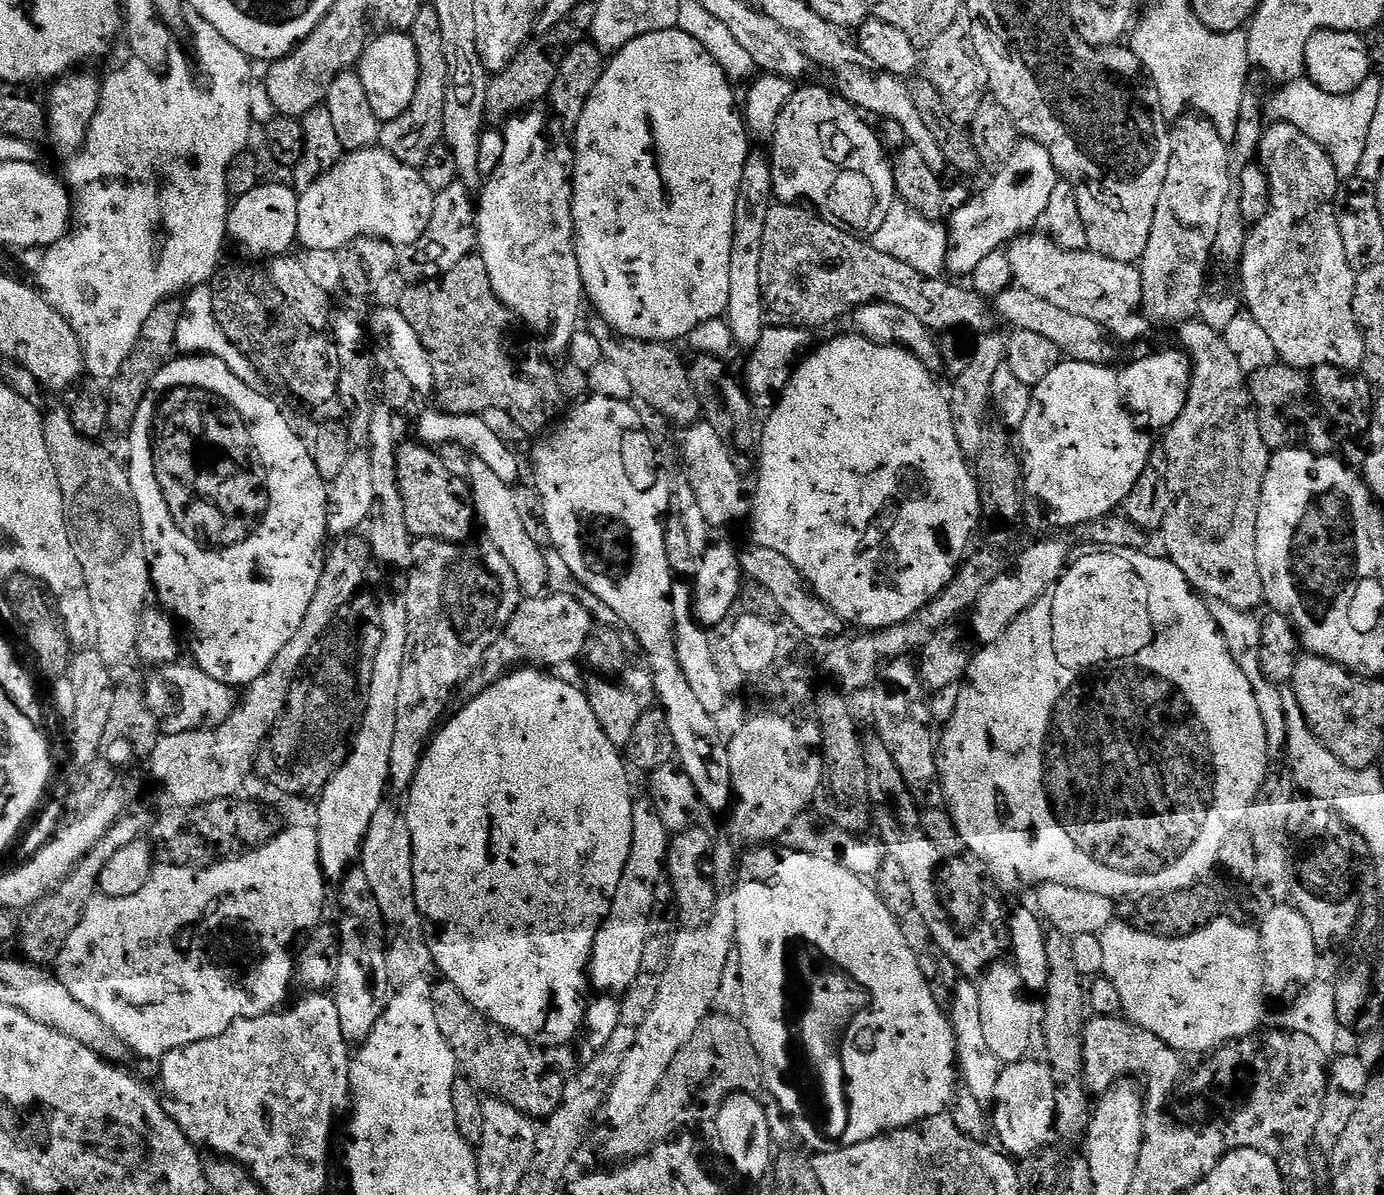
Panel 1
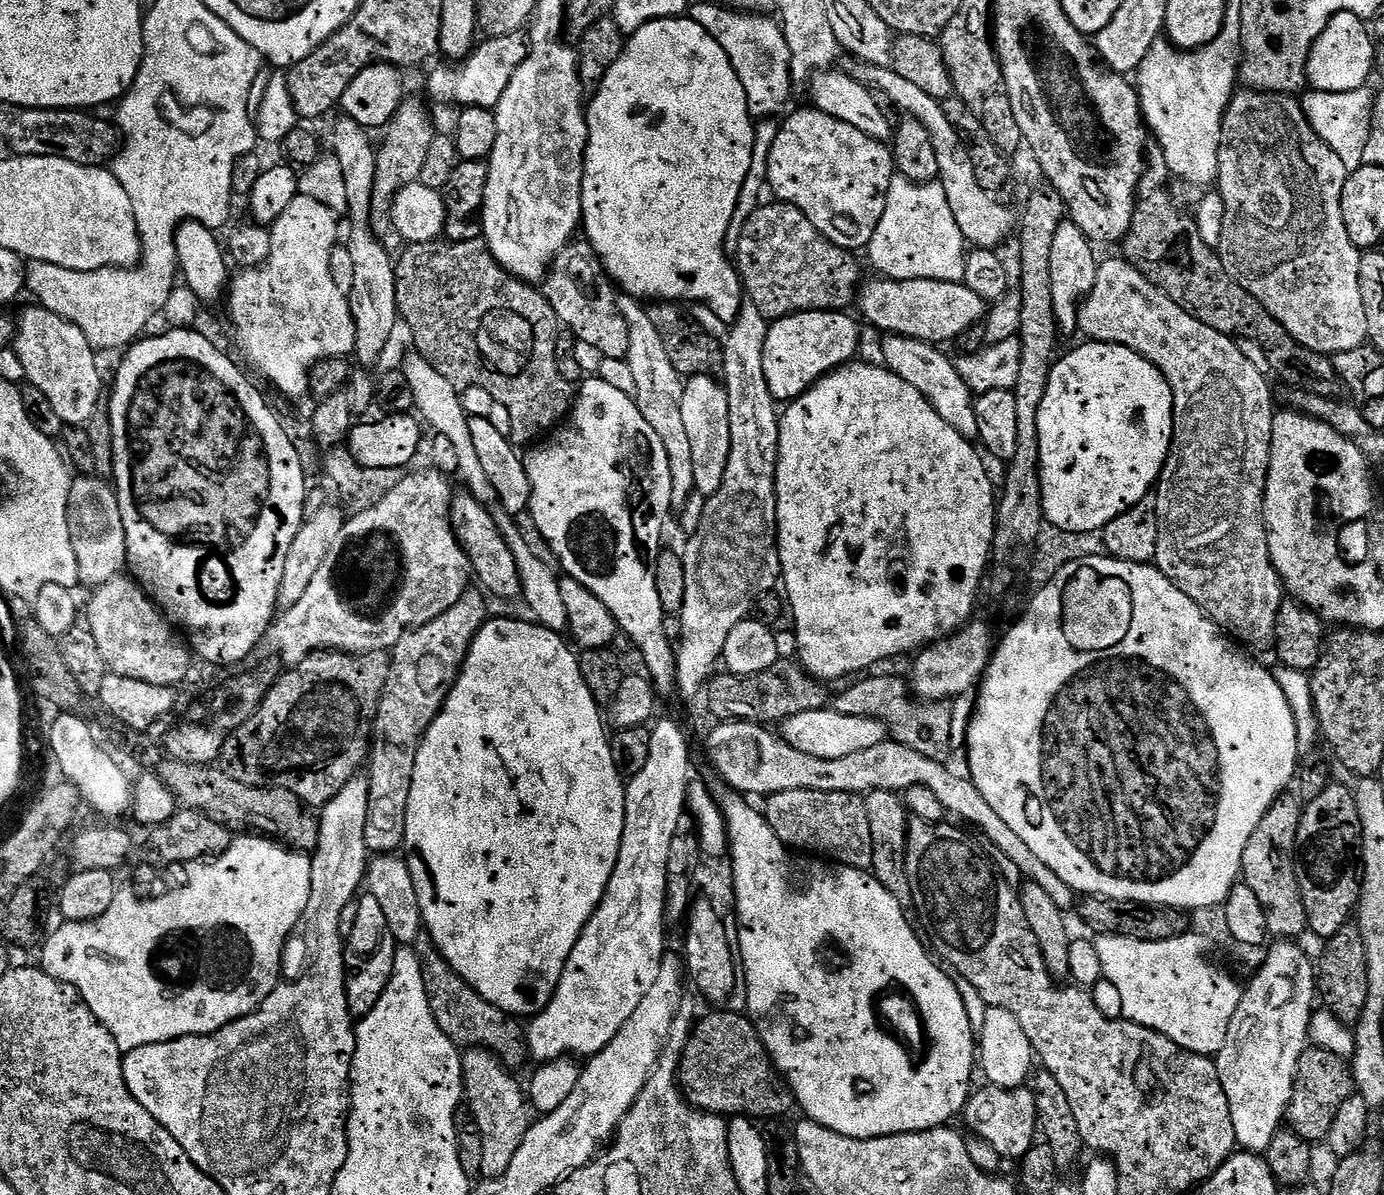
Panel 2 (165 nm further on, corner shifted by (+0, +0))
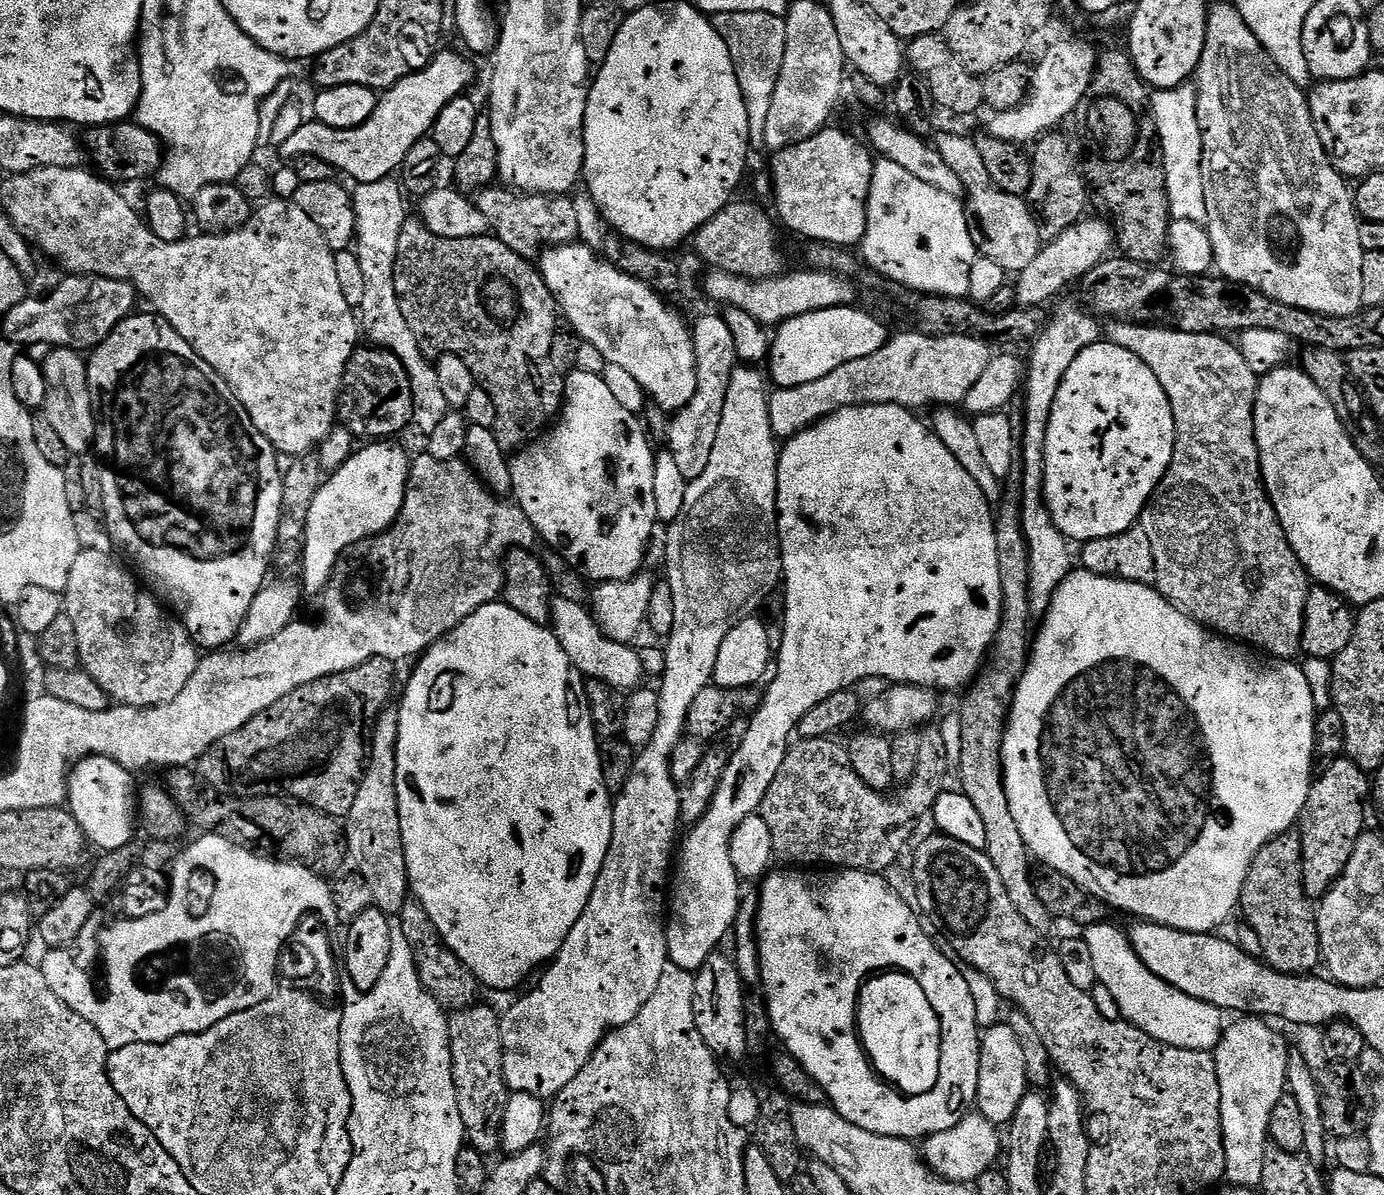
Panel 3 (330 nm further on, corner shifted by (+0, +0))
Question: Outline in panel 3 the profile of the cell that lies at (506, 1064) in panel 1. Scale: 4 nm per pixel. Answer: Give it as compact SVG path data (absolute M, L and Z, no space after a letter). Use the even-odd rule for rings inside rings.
M409 898L402 906L398 922L402 926L402 934L406 934L406 942L410 942L410 950L414 954L414 962L416 963L422 986L440 1003L440 1007L444 1009L445 1013L451 1014L477 1003L479 996L476 995L482 992L480 981L474 978L474 974L468 967L446 946L446 942L440 937L438 930L434 926L434 922L430 922L430 914L426 914L426 910L415 898Z

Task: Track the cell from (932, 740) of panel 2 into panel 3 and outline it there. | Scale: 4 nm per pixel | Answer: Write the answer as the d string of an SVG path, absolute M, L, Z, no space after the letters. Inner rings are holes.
M849 690L830 694L823 702L818 702L814 710L810 710L802 718L795 743L789 747L782 766L774 782L770 782L770 790L766 790L766 798L760 804L758 815L770 829L770 842L773 853L784 860L789 860L792 866L823 866L832 870L847 870L855 872L874 872L882 874L900 856L914 828L914 824L922 817L927 817L943 791L946 778L950 776L947 749L942 732L937 725L929 725L920 732L922 745L918 753L918 763L911 779L905 781L898 794L891 800L891 795L878 793L862 782L852 768L848 757L848 749L843 743L835 744L832 740L823 740L831 732L844 728L852 719L862 712L862 700L856 697L855 691Z

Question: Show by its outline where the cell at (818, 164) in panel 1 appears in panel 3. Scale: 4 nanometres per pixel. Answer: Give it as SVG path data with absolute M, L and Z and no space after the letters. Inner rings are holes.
M829 126L806 138L806 142L775 153L771 159L775 215L785 229L818 244L856 246L863 241L874 163L867 143L859 144L850 133Z

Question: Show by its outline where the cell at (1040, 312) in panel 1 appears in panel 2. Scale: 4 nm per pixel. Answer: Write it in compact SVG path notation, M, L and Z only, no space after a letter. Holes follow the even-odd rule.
M875 278L863 285L858 293L858 305L860 312L880 331L880 334L893 334L921 340L927 344L944 346L944 343L955 341L962 331L970 326L981 323L987 315L988 304L974 290L970 290L963 282L952 283L941 280L890 280L887 278Z

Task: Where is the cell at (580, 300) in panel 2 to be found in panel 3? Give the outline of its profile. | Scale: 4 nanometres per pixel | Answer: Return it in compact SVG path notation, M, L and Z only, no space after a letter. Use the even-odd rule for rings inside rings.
M508 186L496 187L480 189L475 193L474 203L478 210L482 210L482 214L486 214L496 239L510 246L510 250L520 256L532 258L537 255L536 248L543 249L545 245L575 244L579 241L578 213L574 210L571 195L543 196L537 192L521 194Z

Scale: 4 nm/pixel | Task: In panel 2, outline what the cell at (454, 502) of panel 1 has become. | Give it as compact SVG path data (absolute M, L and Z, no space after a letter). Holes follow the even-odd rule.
M461 491L452 502L452 529L458 542L464 548L464 553L470 558L474 576L481 580L485 593L497 596L500 600L512 600L523 593L522 582L518 574L518 562L514 562L514 554L510 554L510 546L498 530L491 511L485 505L479 504L471 492Z

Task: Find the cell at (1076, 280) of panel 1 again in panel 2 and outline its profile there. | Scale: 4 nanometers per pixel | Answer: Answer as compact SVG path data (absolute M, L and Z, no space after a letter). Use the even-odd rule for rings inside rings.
M1123 258L1108 260L1099 265L1096 270L1096 281L1090 294L1084 297L1080 304L1079 331L1085 332L1089 341L1098 344L1125 344L1130 350L1142 354L1155 368L1166 378L1166 382L1172 391L1172 445L1168 451L1168 457L1164 463L1164 468L1160 472L1160 479L1154 489L1156 497L1156 509L1158 510L1158 550L1156 551L1155 567L1160 569L1160 573L1166 578L1170 578L1190 598L1195 602L1208 619L1213 620L1219 628L1224 629L1225 633L1233 641L1241 645L1249 644L1252 648L1271 649L1276 643L1276 623L1278 622L1278 610L1286 599L1286 589L1284 581L1281 580L1274 562L1270 558L1270 546L1268 545L1268 531L1264 525L1264 495L1268 485L1268 471L1270 470L1270 458L1272 457L1272 427L1277 409L1272 408L1274 404L1274 392L1268 385L1268 376L1258 370L1258 366L1253 366L1250 358L1242 354L1239 343L1233 337L1222 334L1218 330L1210 330L1198 318L1194 318L1178 302L1174 302L1165 292L1158 290L1158 286L1150 283L1145 276L1138 271L1132 264Z

